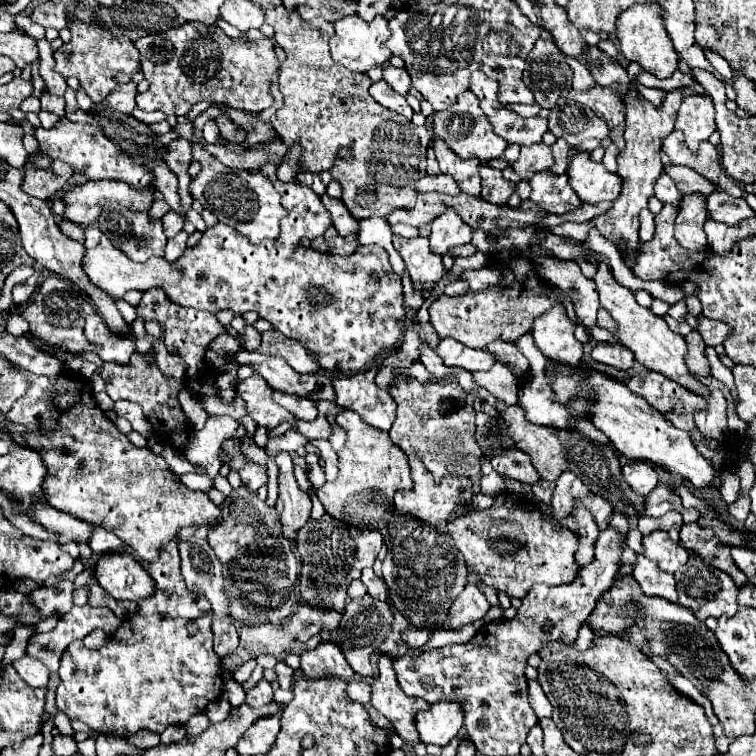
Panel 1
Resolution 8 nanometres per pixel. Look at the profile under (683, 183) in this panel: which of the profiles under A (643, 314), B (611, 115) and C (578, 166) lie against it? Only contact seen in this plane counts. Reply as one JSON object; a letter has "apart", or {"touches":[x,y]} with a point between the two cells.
{"A":"apart","B":"apart","C":"apart"}

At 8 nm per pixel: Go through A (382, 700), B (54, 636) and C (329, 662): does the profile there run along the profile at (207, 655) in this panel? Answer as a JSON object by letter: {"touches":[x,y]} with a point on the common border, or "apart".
{"A":"apart","B":{"touches":[65,650]},"C":"apart"}

